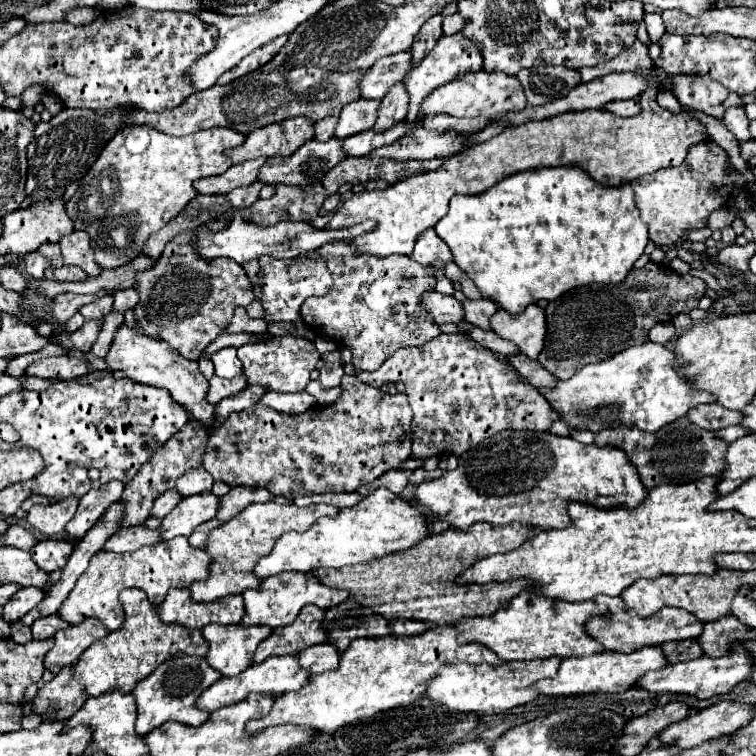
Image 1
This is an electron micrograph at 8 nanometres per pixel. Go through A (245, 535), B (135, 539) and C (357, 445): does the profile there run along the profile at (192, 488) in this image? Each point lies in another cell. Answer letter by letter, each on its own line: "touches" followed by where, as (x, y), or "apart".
A: apart
B: apart
C: touches (208, 472)

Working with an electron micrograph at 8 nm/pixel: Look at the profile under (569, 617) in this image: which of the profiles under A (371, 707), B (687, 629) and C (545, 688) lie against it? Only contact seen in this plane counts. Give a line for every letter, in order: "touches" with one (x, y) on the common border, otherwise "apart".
A: touches (475, 642)
B: touches (590, 634)
C: touches (583, 655)

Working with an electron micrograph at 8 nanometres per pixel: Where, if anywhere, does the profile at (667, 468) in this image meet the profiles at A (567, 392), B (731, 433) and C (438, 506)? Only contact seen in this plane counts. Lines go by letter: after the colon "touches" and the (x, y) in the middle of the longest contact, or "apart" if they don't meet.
A: touches (639, 428)
B: touches (721, 438)
C: touches (629, 460)

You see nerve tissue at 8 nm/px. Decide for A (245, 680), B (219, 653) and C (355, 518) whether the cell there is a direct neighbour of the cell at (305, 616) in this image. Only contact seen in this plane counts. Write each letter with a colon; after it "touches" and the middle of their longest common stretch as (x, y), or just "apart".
A: touches (276, 655)
B: touches (258, 644)
C: apart

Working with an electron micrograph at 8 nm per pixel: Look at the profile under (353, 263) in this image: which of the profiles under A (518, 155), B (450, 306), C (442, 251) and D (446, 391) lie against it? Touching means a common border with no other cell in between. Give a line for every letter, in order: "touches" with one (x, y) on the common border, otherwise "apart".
A: touches (382, 256)
B: touches (427, 309)
C: touches (418, 262)
D: touches (395, 351)

